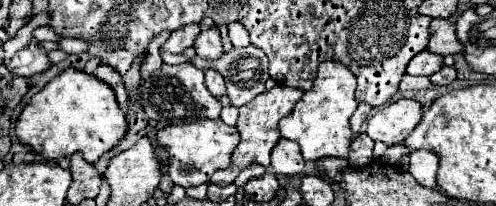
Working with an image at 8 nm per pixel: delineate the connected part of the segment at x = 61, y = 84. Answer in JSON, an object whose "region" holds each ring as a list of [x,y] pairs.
{"region":[[[66,69],[38,91],[28,107],[24,107],[16,123],[16,137],[46,161],[58,161],[60,157],[82,153],[88,163],[96,163],[106,151],[124,139],[126,129],[128,121],[120,111],[112,89],[84,71]]]}

